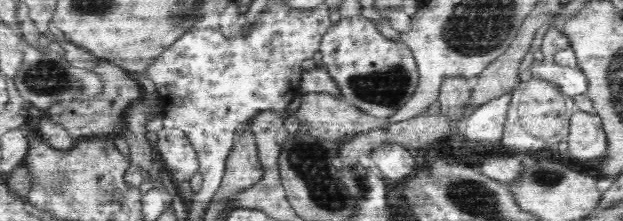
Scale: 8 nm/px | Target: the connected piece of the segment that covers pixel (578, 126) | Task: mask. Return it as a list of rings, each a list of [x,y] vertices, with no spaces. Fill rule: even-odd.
[[[575,109],[569,123],[569,134],[566,140],[558,143],[558,151],[578,161],[587,161],[604,157],[606,143],[606,134],[602,131],[600,117]]]

